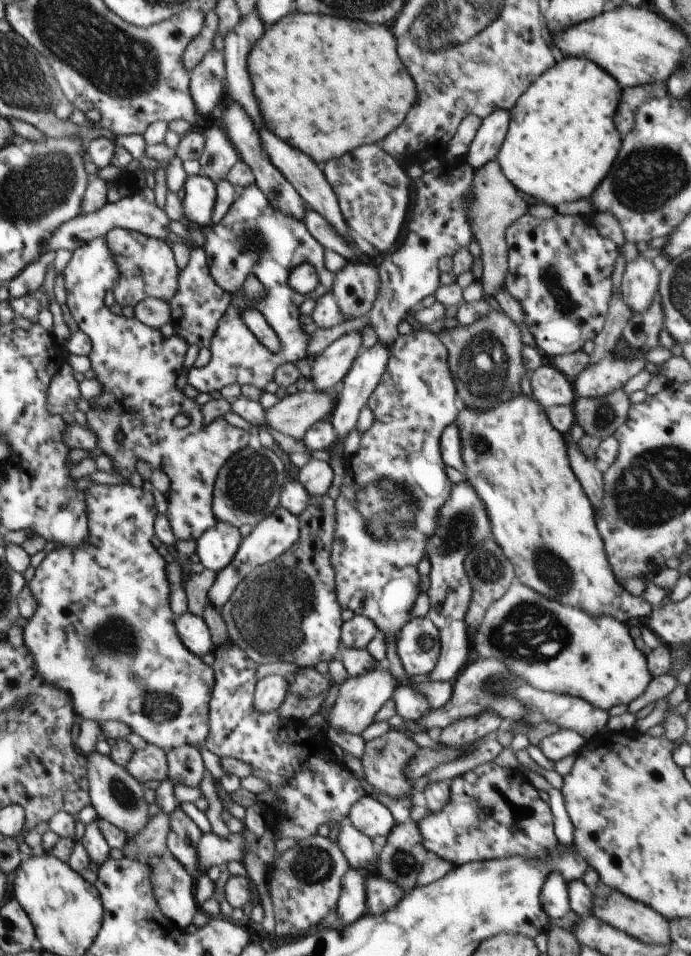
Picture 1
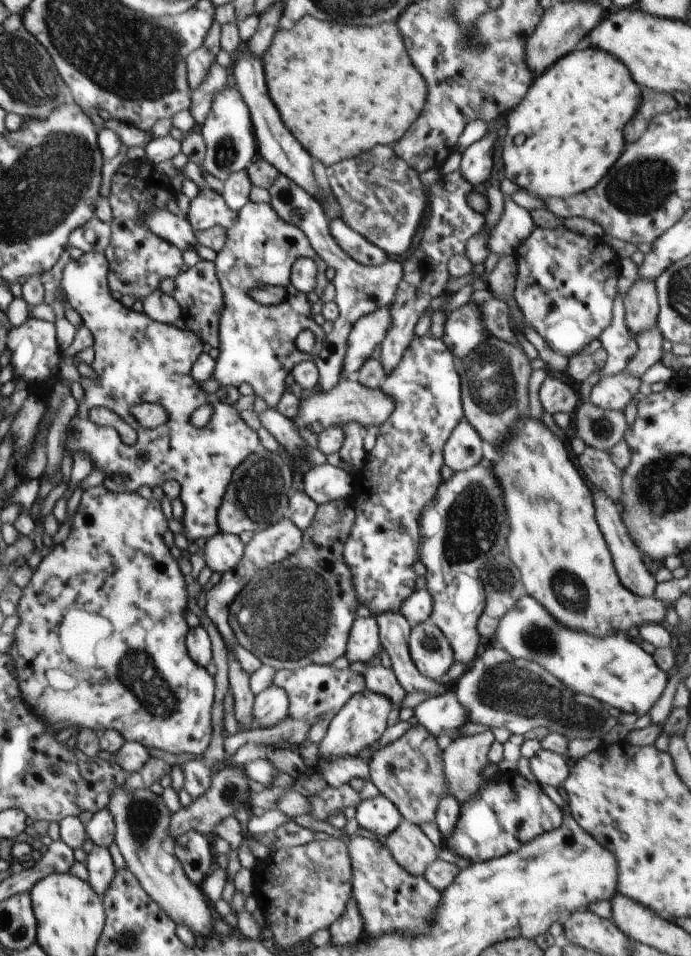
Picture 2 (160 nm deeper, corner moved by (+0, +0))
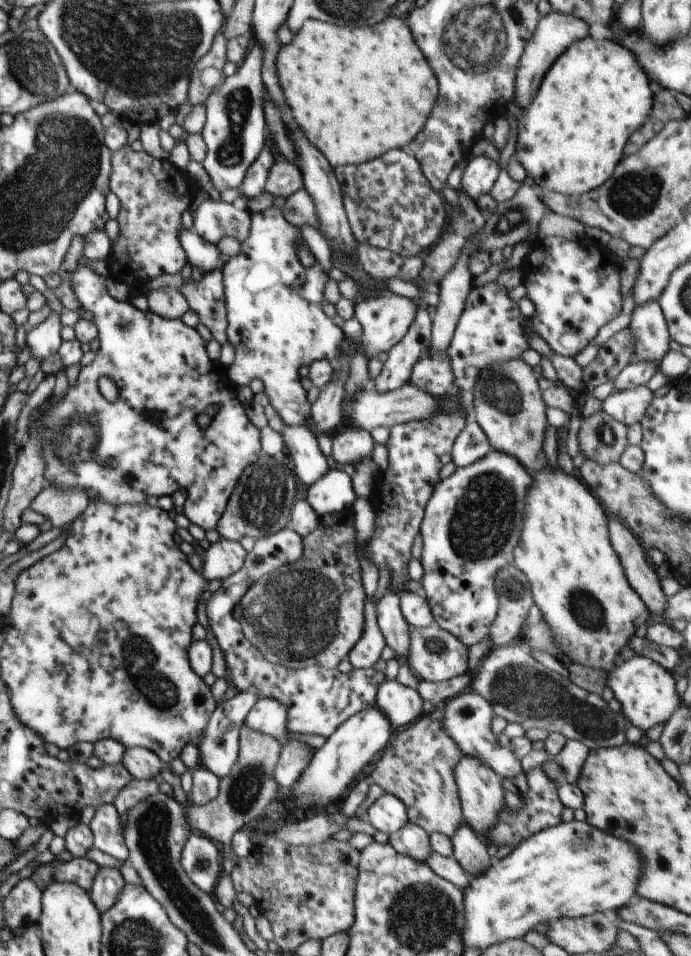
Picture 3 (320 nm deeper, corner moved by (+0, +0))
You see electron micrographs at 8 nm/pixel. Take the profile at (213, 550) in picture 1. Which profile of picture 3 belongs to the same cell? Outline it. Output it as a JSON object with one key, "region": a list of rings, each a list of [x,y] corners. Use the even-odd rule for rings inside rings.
{"region":[[[222,538],[206,550],[201,574],[208,582],[215,578],[223,581],[244,566],[246,555],[239,542]]]}

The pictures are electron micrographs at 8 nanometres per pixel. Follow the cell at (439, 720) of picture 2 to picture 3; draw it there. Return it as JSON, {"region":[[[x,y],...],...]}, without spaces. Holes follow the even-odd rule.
{"region":[[[466,690],[446,702],[442,708],[446,712],[441,721],[454,742],[459,744],[464,756],[471,756],[486,763],[502,779],[511,779],[524,772],[520,759],[516,758],[510,748],[500,746],[496,734],[492,731],[495,712],[490,702],[476,692]]]}

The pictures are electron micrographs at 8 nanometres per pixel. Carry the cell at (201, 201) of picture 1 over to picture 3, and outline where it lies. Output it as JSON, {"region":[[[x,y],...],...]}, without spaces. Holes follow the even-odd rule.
{"region":[[[205,200],[194,212],[192,230],[212,244],[224,236],[232,236],[243,243],[251,229],[251,212],[235,208],[225,201]]]}

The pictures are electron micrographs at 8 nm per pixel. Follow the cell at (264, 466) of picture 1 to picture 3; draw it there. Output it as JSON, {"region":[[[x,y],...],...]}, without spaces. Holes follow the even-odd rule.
{"region":[[[261,454],[250,466],[244,469],[239,484],[229,498],[227,509],[217,524],[217,531],[224,539],[240,542],[244,536],[264,538],[290,528],[291,510],[296,498],[295,473],[282,461]]]}

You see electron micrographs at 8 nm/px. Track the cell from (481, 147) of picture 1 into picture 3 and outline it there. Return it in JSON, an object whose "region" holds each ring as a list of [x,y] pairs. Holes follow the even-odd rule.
{"region":[[[468,156],[467,165],[461,180],[461,190],[471,199],[481,194],[489,194],[500,172],[499,165],[492,159],[479,156]]]}

